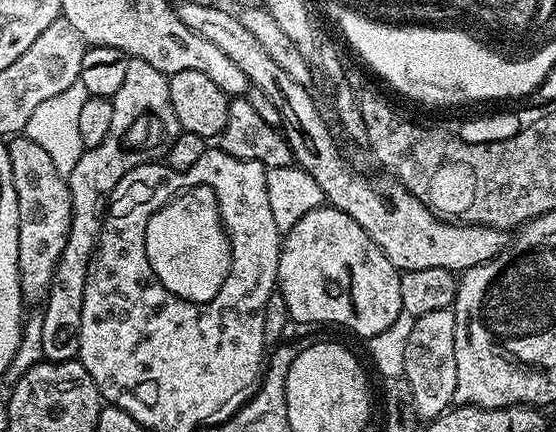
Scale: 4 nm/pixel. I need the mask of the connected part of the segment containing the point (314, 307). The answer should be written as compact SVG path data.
M323 205L312 209L312 213L304 213L290 231L285 232L282 240L282 252L278 262L277 290L282 292L284 301L288 305L291 320L297 323L339 323L358 335L363 335L363 340L370 340L374 335L383 333L397 319L402 309L400 301L400 281L402 276L398 268L384 257L384 253L340 209Z

